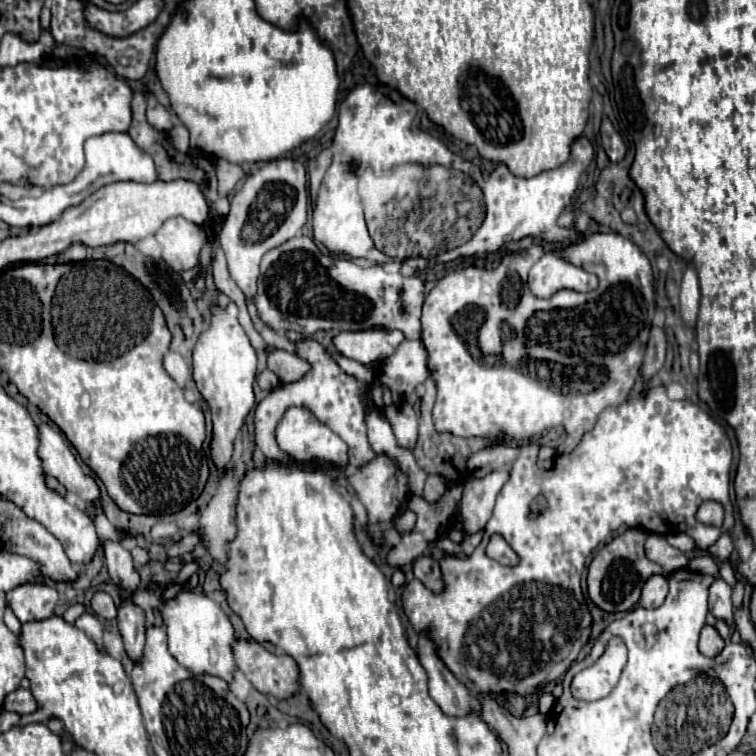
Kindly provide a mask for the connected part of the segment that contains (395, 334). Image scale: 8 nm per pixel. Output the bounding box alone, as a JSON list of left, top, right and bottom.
[334,326,404,366]

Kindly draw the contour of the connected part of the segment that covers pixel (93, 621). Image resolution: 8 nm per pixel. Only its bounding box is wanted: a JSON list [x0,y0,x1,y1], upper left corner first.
[74,612,106,652]

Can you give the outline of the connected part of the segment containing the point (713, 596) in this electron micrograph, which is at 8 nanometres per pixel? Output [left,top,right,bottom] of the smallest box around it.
[708,578,734,624]

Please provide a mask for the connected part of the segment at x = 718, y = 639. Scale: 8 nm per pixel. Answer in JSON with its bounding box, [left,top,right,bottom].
[700,624,724,656]

